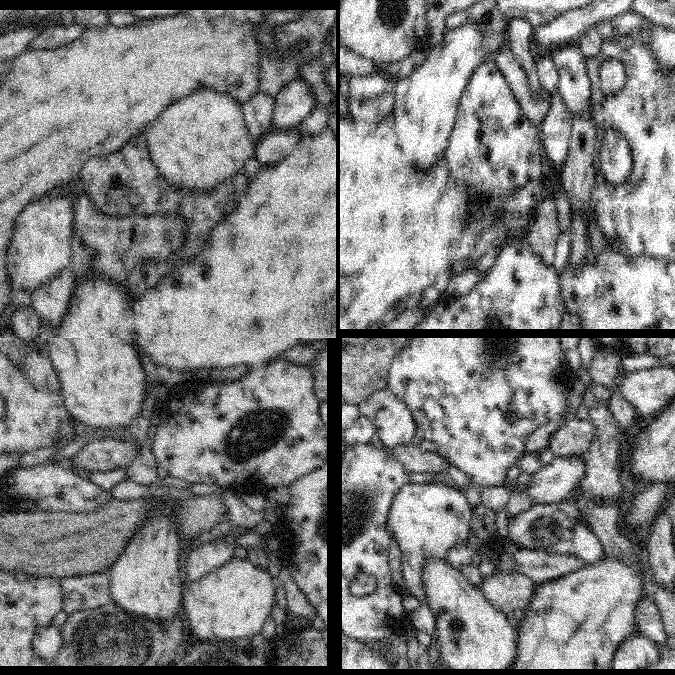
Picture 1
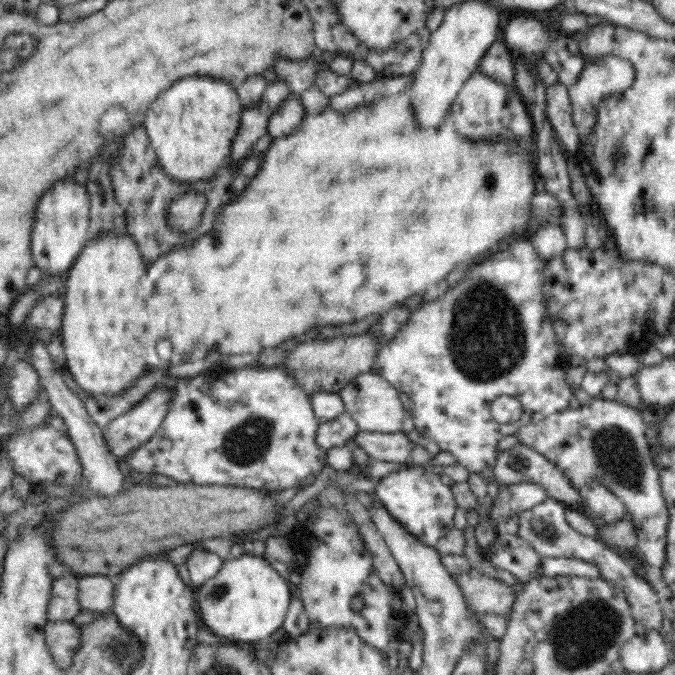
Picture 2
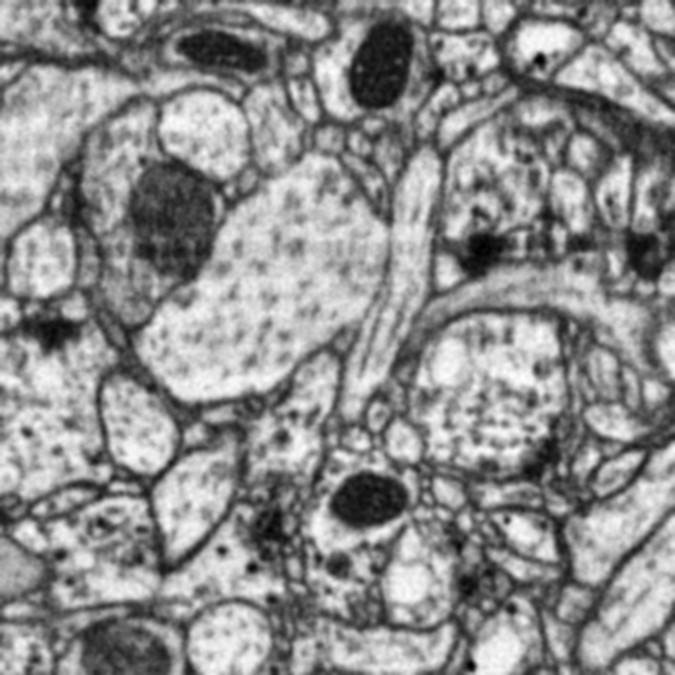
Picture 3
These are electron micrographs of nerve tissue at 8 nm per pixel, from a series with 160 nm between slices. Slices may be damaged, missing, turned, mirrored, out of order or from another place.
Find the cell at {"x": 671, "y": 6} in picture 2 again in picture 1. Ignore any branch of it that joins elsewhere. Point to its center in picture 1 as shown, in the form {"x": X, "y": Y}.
{"x": 674, "y": 12}

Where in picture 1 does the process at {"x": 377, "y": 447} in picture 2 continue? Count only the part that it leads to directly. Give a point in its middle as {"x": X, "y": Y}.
{"x": 413, "y": 458}

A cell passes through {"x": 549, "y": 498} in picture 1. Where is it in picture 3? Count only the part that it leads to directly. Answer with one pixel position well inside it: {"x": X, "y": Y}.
{"x": 614, "y": 474}

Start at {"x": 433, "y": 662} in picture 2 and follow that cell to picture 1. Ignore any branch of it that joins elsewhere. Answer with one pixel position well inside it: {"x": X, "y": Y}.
{"x": 472, "y": 637}

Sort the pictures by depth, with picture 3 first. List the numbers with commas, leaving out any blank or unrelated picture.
3, 1, 2

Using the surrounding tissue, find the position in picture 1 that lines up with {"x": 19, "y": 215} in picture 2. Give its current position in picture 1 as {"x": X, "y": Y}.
{"x": 7, "y": 214}

